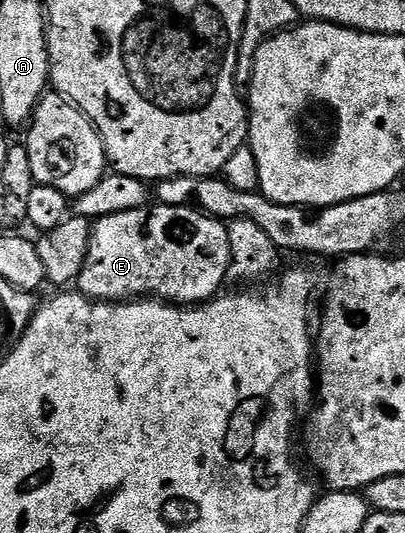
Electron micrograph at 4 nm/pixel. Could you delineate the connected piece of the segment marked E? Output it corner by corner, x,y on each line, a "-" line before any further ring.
146,205
127,213
111,213
111,217
93,223
93,239
75,287
80,294
98,303
123,303
138,297
156,297
174,305
208,303
227,283
230,261
229,228
222,220
190,206

